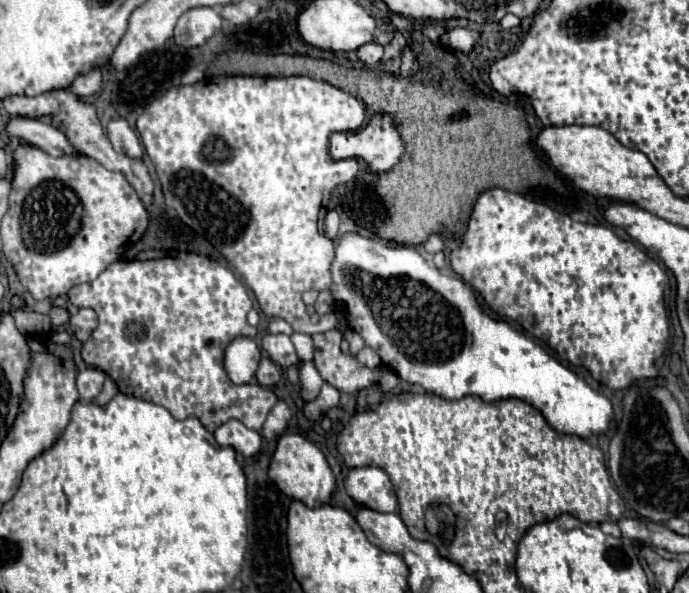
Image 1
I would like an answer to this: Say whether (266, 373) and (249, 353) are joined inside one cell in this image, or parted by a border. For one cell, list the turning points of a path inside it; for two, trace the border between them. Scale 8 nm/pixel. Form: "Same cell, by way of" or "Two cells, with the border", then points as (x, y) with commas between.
Two cells, with the border (255, 380), (254, 377), (257, 373), (259, 362), (262, 360), (262, 357), (264, 355)

